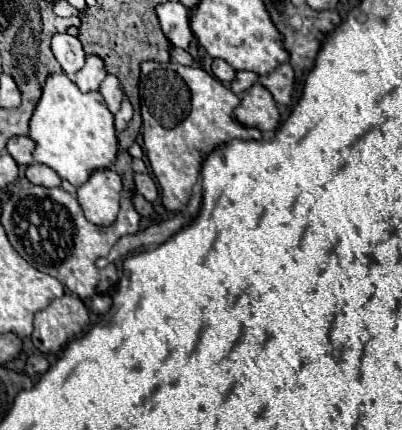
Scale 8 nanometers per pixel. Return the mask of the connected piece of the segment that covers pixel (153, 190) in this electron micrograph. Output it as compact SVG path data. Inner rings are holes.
M137 173L135 175L135 189L147 199L147 201L155 201L157 199L157 185L154 179L151 179L147 173Z

